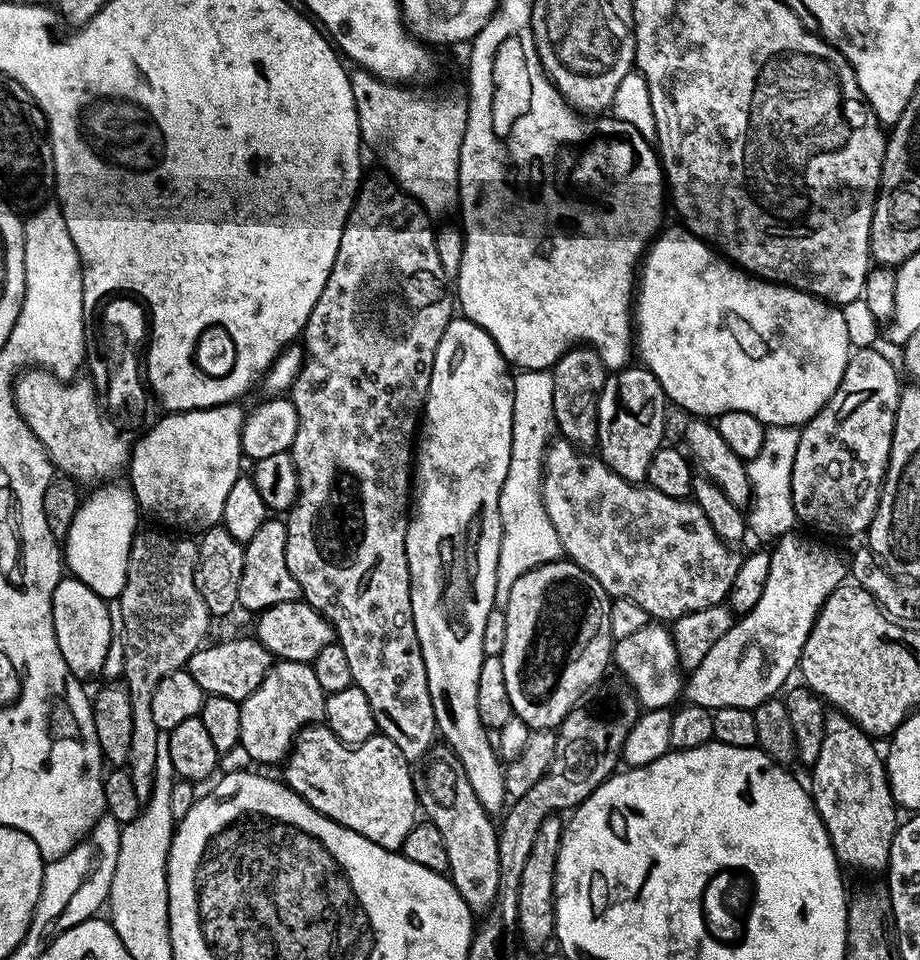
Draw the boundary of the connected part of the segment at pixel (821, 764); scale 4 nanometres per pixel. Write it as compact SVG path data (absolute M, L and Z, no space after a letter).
M829 711L825 718L825 737L816 764L810 768L812 784L810 791L818 814L828 831L836 859L845 869L857 868L860 872L883 873L888 866L890 846L898 827L896 812L898 805L888 785L888 770L882 759L882 752L875 748L873 737L862 731L843 712Z

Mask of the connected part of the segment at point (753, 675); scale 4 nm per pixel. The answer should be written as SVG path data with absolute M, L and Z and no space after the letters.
M791 531L775 541L776 549L770 552L770 578L766 578L766 587L762 589L762 598L758 598L758 606L743 613L730 626L730 630L722 634L714 646L710 646L710 654L706 654L702 663L689 673L684 684L687 703L702 704L704 709L712 711L726 706L753 709L775 697L788 676L795 673L820 607L828 601L833 590L846 580L845 557L843 560L834 549L816 540L796 535L795 531Z

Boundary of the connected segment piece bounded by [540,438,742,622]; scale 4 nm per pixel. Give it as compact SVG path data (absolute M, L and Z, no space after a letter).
M563 438L553 439L544 456L544 476L540 479L540 497L554 530L558 530L558 538L564 547L563 555L567 559L573 560L578 566L585 568L594 578L598 578L598 586L602 586L602 590L606 590L609 597L638 602L638 606L642 606L642 610L646 610L646 614L656 622L671 622L682 618L682 614L690 614L694 610L702 610L706 606L723 604L727 601L728 592L734 582L734 574L738 574L738 566L742 559L741 553L732 552L736 550L718 538L718 534L714 530L714 526L710 526L706 514L702 514L702 510L691 499L670 498L667 494L648 487L644 482L631 484L626 478L614 474L614 470L610 470L610 466L606 466L604 460L587 451L575 448L569 440Z

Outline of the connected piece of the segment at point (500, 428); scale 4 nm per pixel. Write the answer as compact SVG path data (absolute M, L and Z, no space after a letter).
M453 318L449 322L446 334L442 334L442 342L438 342L438 354L430 374L430 390L418 428L418 443L414 448L414 507L406 534L410 606L422 662L426 662L426 682L430 686L430 706L434 706L436 731L462 762L462 770L466 778L470 778L478 802L482 802L490 814L505 811L509 794L504 789L505 765L494 747L489 729L484 727L482 718L478 718L478 674L482 674L485 658L483 634L486 618L496 603L496 571L502 538L500 495L502 482L506 482L506 470L510 470L514 414L512 377L508 361L486 330L463 318Z

